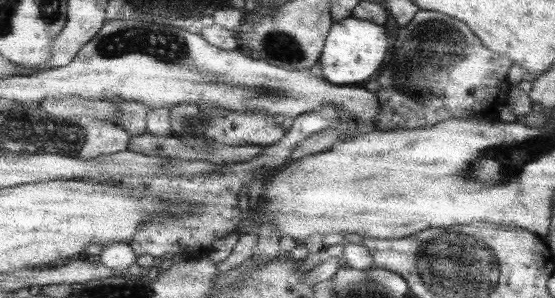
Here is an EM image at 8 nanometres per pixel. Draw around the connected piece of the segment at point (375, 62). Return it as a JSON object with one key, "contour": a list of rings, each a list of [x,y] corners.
{"contour":[[[360,18],[342,20],[332,28],[332,36],[328,36],[328,42],[324,48],[324,56],[322,56],[324,76],[330,84],[336,84],[336,86],[366,82],[382,68],[382,62],[386,60],[386,56],[390,56],[388,52],[392,50],[388,48],[390,48],[390,40],[384,26],[376,22],[360,20]]]}

